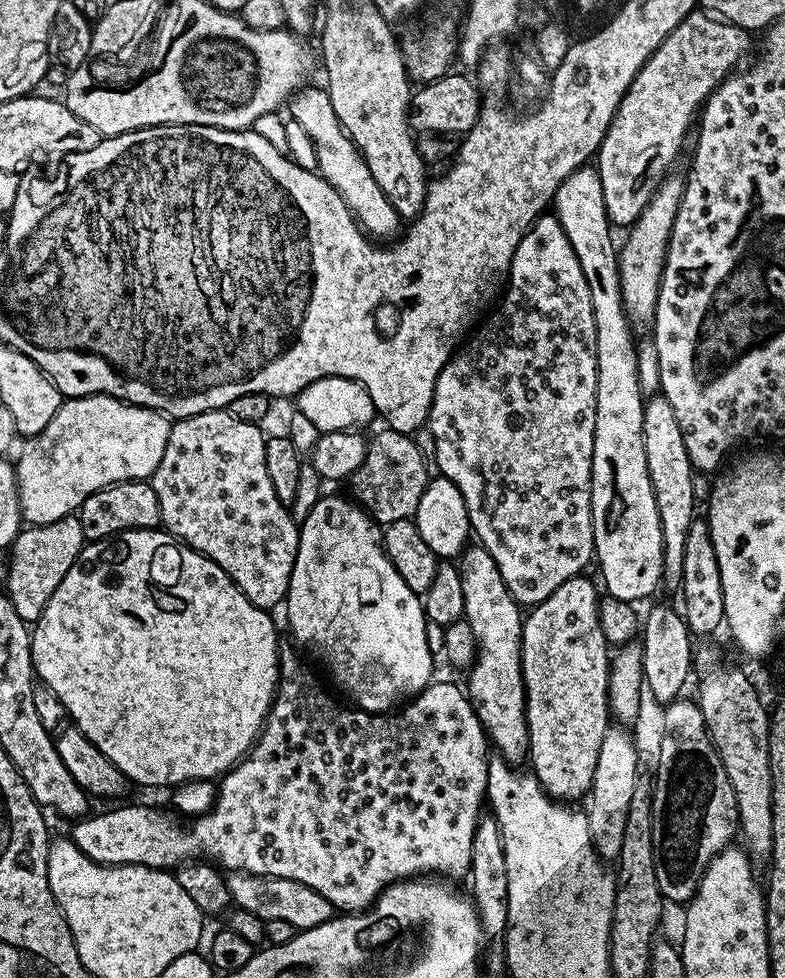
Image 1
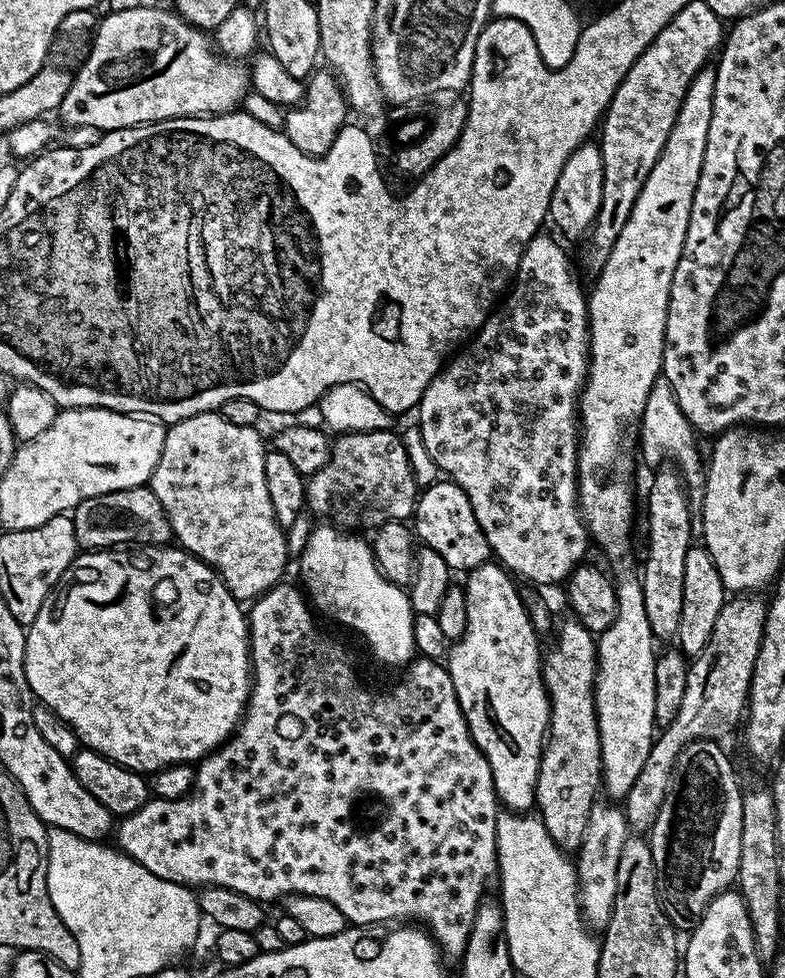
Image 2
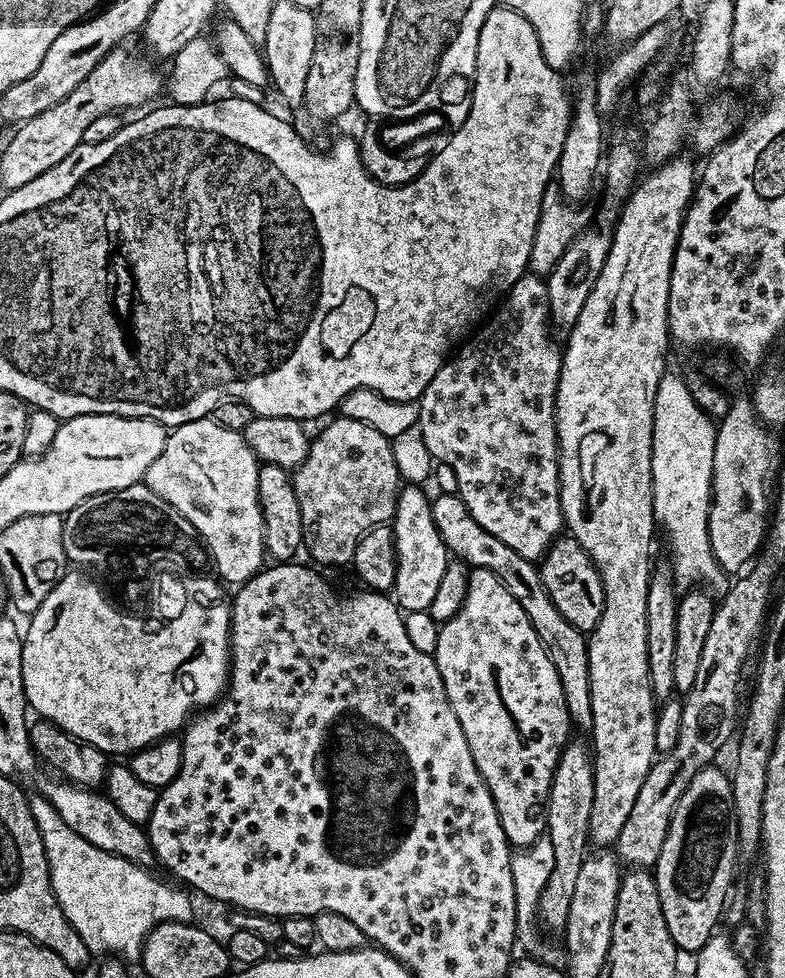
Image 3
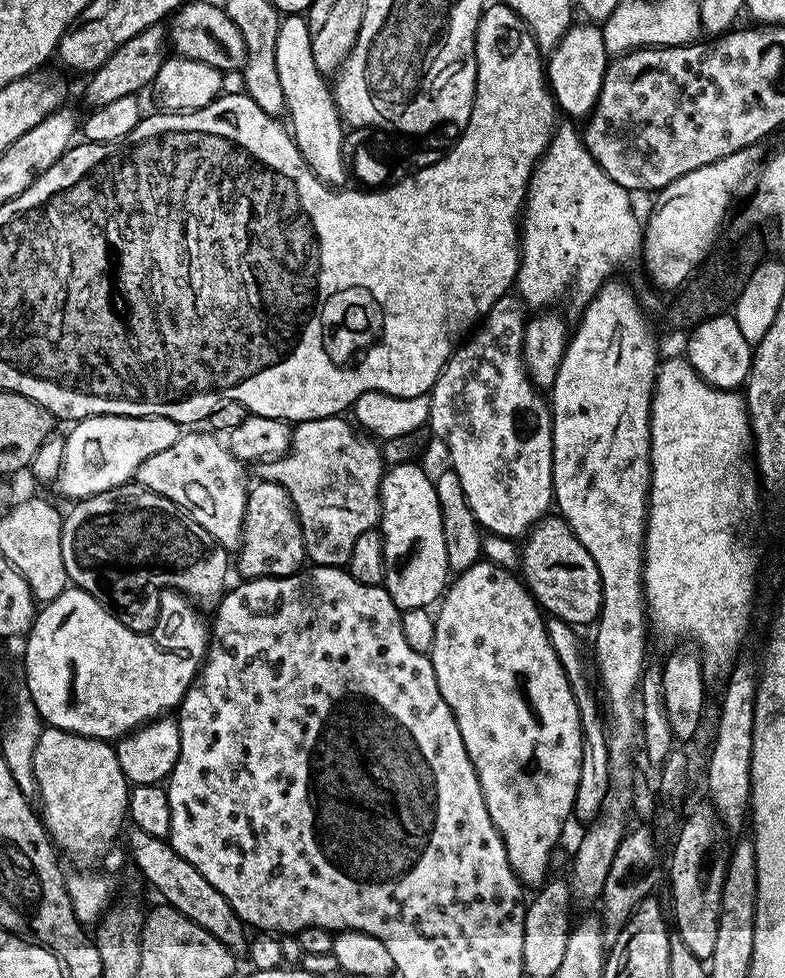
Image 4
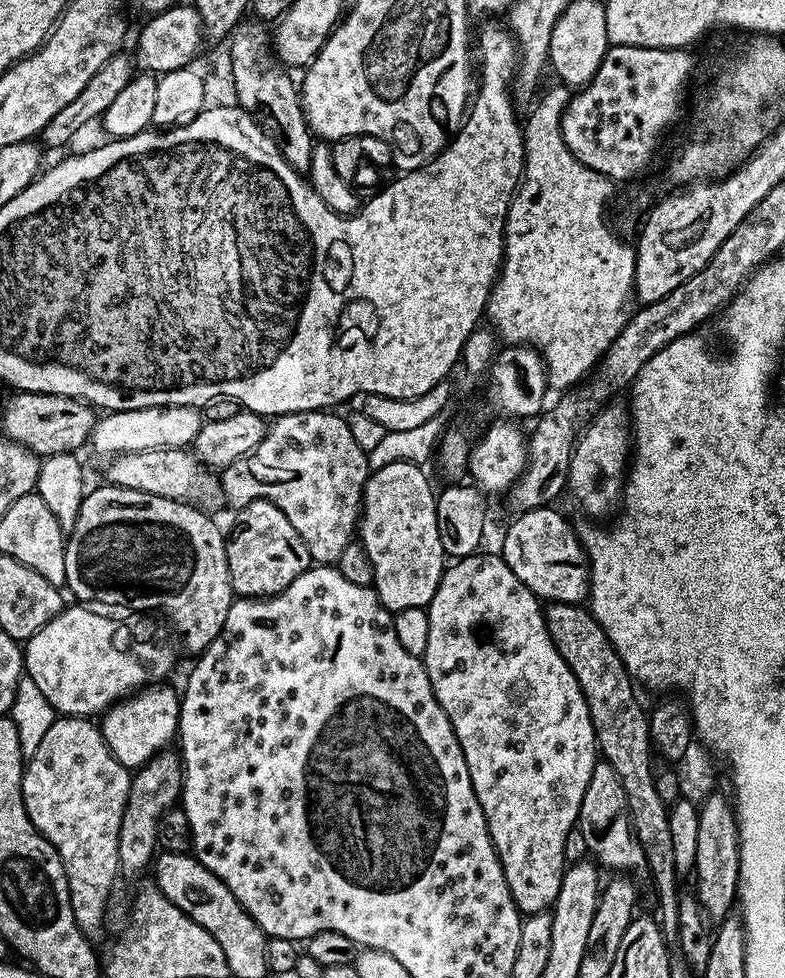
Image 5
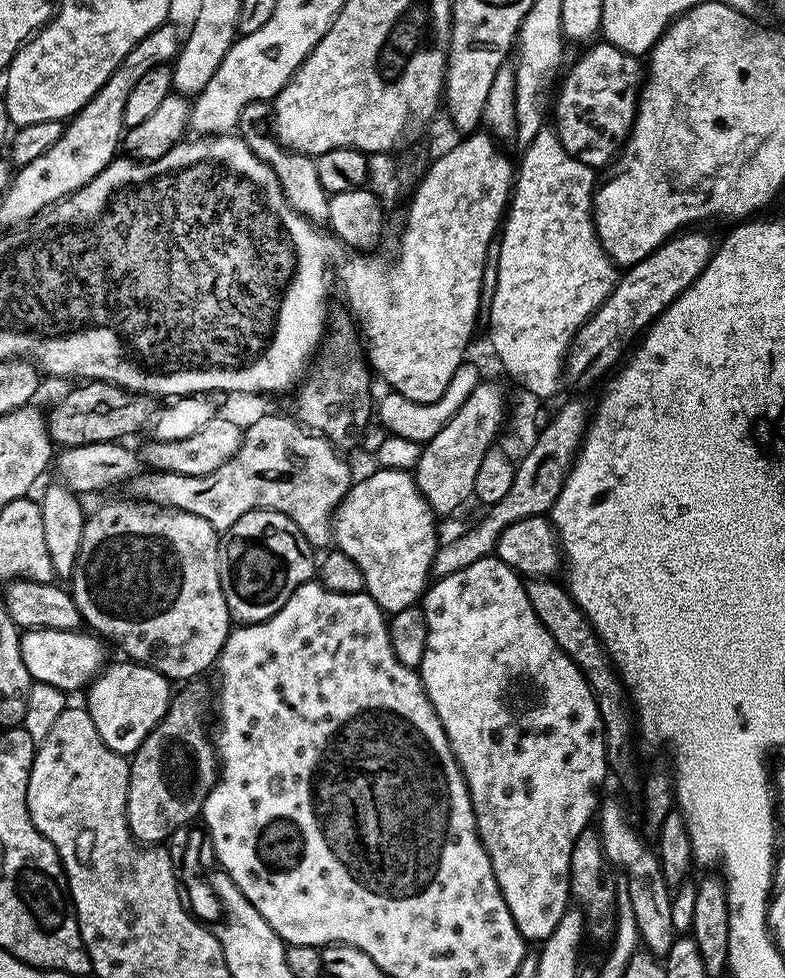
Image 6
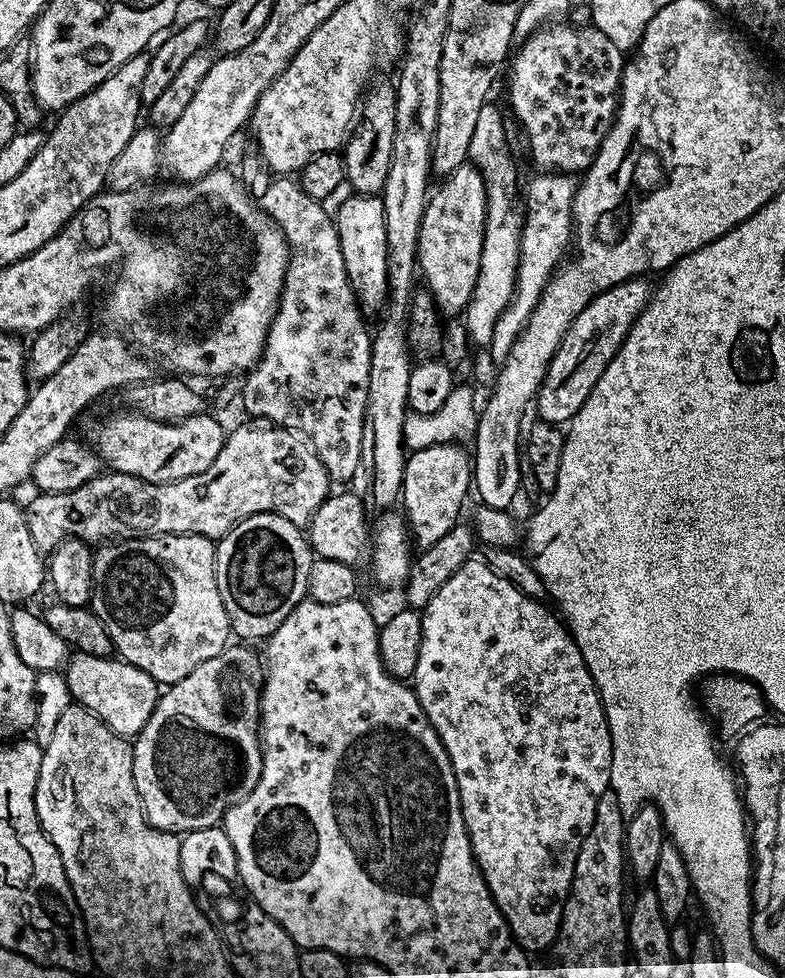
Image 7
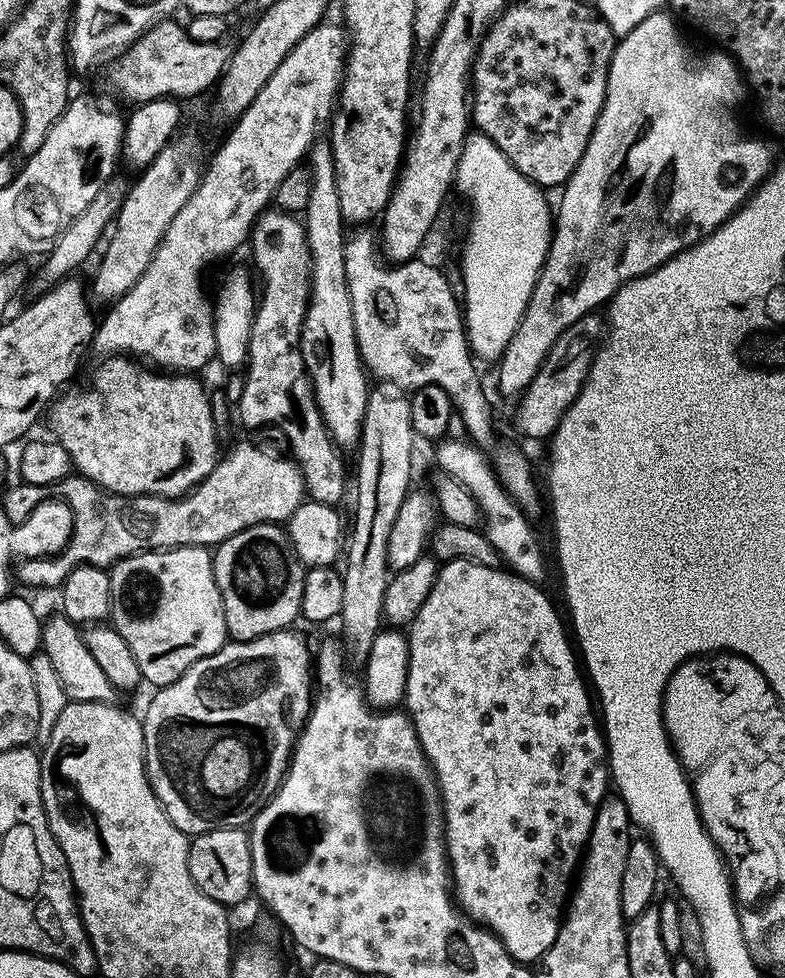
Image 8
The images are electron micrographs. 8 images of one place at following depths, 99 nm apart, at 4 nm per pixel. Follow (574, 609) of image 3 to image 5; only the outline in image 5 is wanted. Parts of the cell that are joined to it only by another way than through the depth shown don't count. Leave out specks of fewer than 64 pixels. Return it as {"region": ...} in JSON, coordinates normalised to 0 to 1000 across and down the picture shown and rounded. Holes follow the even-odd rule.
{"region":[[[699,517],[661,525],[642,544],[639,567],[645,579],[689,615],[744,618],[752,609],[749,565],[739,555],[735,541],[729,541],[727,534],[711,520]]]}

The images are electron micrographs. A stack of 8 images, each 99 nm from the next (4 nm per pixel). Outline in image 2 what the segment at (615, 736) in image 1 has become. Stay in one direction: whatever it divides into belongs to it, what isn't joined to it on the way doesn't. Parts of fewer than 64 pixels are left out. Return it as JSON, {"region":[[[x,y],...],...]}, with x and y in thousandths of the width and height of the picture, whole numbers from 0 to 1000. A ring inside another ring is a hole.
{"region":[[[769,816],[761,817],[752,828],[752,840],[746,840],[746,853],[741,853],[739,870],[731,875],[734,903],[739,906],[739,934],[750,950],[768,951],[777,943],[782,914],[787,910],[787,877],[792,877],[792,865],[800,854],[803,848],[794,825]]]}

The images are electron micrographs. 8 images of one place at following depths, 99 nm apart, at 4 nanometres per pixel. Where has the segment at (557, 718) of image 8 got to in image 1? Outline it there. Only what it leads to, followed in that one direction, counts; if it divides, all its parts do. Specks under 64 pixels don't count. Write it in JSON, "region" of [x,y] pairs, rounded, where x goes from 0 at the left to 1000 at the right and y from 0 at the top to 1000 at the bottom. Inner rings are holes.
{"region":[[[596,558],[592,559],[589,567],[585,570],[583,573],[583,580],[586,583],[586,590],[589,591],[589,607],[591,608],[591,633],[596,635],[597,640],[604,644],[604,652],[606,653],[606,673],[601,677],[601,682],[599,686],[595,688],[596,691],[596,699],[594,698],[594,707],[596,709],[596,714],[597,716],[601,717],[601,724],[606,728],[606,732],[611,736],[611,741],[617,743],[617,752],[622,754],[625,764],[631,766],[636,772],[641,773],[643,777],[647,778],[648,781],[657,783],[661,782],[661,777],[664,776],[665,778],[671,774],[673,772],[673,739],[670,738],[670,730],[668,729],[668,690],[665,689],[665,677],[662,676],[662,643],[665,641],[665,622],[664,619],[657,617],[657,612],[654,611],[654,609],[650,607],[650,603],[645,599],[645,595],[639,595],[639,587],[634,587],[634,579],[629,579],[629,571],[624,571],[624,566],[619,563],[618,560],[610,559],[610,558]]]}

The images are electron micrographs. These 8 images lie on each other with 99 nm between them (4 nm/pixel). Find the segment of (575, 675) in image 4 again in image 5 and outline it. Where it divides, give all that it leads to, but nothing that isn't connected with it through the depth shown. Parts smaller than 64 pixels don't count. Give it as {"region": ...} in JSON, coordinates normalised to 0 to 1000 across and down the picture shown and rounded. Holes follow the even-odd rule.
{"region":[[[768,775],[761,776],[757,791],[752,791],[752,804],[746,804],[746,812],[741,812],[734,847],[741,857],[746,857],[749,871],[766,889],[781,888],[778,891],[785,894],[819,893],[824,889],[823,873],[818,873],[818,865],[808,853],[803,824],[797,820],[797,807],[792,805],[782,783],[777,783]]]}

